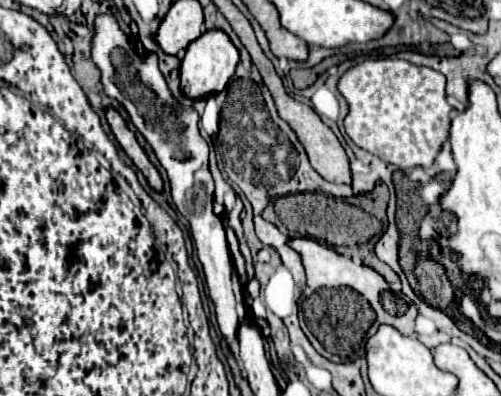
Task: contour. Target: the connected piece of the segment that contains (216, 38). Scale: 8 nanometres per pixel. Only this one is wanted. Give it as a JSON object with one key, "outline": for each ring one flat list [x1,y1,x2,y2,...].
{"outline":[[224,30,204,32,200,38,196,38,194,42,188,44,186,54,182,58,182,64,180,64,180,78,182,78,180,88,182,88,182,92,192,100,222,92,226,88,226,84,232,80,238,60,240,60,240,52,230,42,230,38]]}

